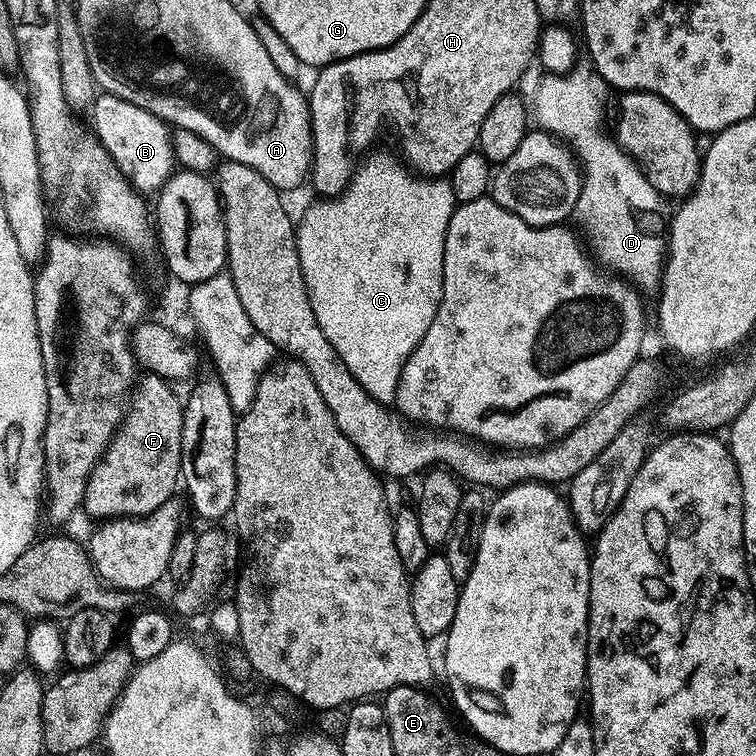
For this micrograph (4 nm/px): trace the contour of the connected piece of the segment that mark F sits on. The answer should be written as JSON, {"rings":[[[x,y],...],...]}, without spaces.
{"rings":[[[144,374],[135,381],[132,405],[123,413],[120,429],[90,474],[83,511],[99,518],[149,516],[177,495],[182,458],[184,405],[169,381]]]}

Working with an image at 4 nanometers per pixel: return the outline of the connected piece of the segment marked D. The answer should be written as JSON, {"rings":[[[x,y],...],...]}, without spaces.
{"rings":[[[573,70],[567,75],[545,75],[545,80],[536,88],[536,108],[534,104],[534,120],[541,129],[552,133],[563,140],[579,158],[582,166],[582,185],[580,197],[576,203],[578,216],[584,219],[586,227],[592,234],[602,252],[603,258],[617,273],[633,281],[644,279],[645,289],[655,289],[660,283],[666,259],[666,216],[664,220],[665,201],[656,192],[654,186],[644,177],[643,170],[619,147],[611,135],[604,133],[604,91],[606,85],[603,78],[595,70],[580,72]]]}

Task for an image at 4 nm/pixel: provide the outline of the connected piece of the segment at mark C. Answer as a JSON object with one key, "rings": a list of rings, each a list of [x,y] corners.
{"rings":[[[376,156],[373,160],[365,159],[356,169],[352,183],[335,198],[324,198],[321,204],[312,204],[304,212],[304,217],[295,225],[298,258],[302,266],[304,281],[308,287],[308,297],[316,315],[318,326],[322,326],[322,334],[338,350],[338,358],[346,362],[350,374],[379,404],[391,405],[396,399],[398,382],[402,374],[402,366],[406,358],[410,358],[412,351],[422,342],[426,330],[430,330],[430,322],[434,322],[434,314],[438,314],[438,306],[442,302],[444,289],[444,247],[446,246],[446,226],[450,226],[452,212],[458,205],[452,193],[451,183],[444,178],[421,178],[410,174],[407,167],[402,166],[399,159],[391,160],[388,156]]]}

